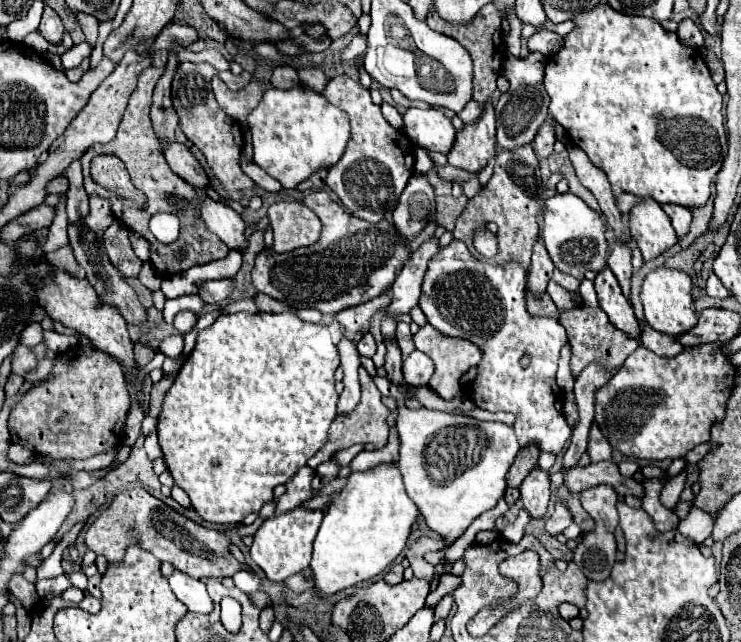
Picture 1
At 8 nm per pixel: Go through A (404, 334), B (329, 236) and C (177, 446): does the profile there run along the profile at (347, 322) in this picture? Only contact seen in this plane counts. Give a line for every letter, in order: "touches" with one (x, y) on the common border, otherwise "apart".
A: apart
B: touches (362, 303)
C: touches (341, 327)

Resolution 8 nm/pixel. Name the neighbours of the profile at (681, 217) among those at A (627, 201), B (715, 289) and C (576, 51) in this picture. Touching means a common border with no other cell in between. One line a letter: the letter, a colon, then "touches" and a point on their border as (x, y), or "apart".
A: apart
B: apart
C: touches (677, 204)

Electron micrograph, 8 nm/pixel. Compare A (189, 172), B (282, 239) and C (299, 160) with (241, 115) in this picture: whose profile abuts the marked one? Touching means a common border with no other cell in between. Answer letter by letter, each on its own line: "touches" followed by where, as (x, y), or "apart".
A: apart
B: apart
C: touches (254, 109)

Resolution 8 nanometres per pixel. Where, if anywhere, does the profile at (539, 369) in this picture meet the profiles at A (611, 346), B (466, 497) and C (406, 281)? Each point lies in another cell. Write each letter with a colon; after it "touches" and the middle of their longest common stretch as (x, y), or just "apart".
A: touches (564, 328)
B: touches (516, 437)
C: touches (423, 277)

